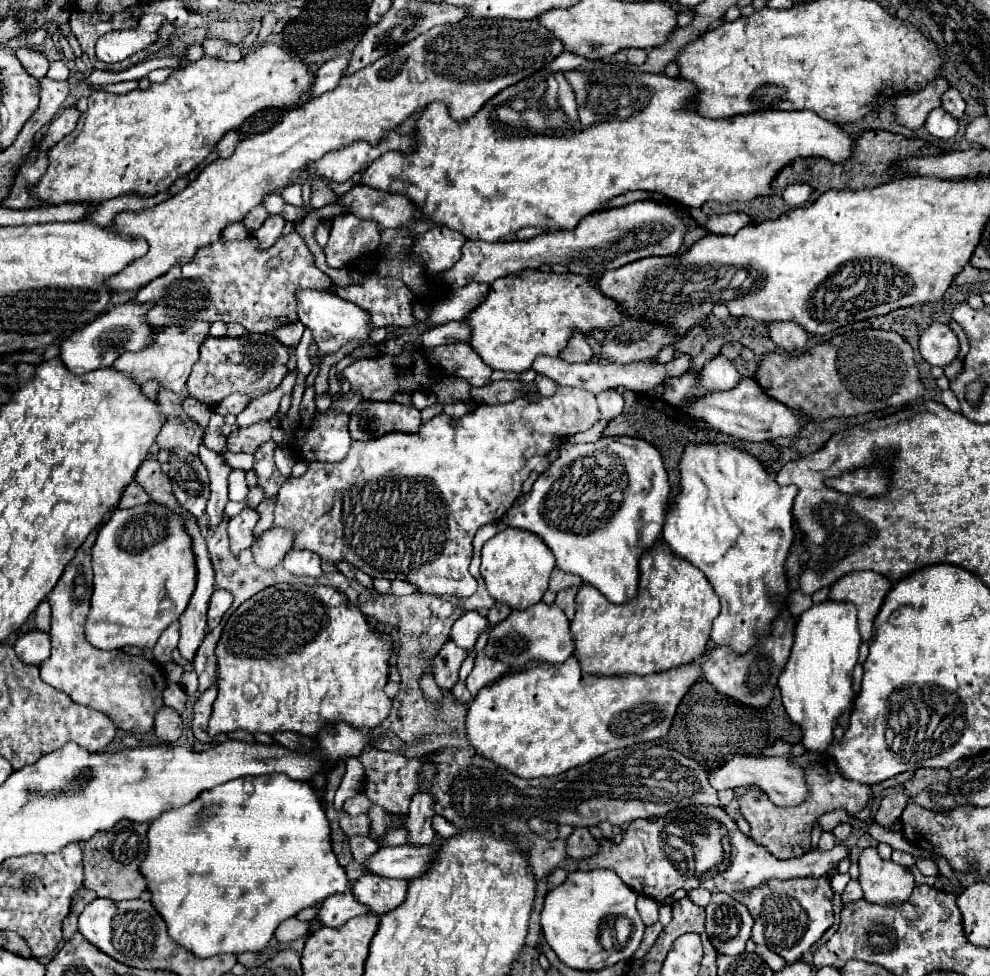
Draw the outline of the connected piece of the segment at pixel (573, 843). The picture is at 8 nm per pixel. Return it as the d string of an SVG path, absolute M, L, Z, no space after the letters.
M575 829L567 837L567 855L573 859L583 859L589 857L597 851L597 841L587 829Z

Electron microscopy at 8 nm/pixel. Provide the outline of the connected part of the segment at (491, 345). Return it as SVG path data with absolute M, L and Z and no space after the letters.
M525 269L517 275L507 275L491 285L487 299L475 307L465 319L471 329L469 345L491 369L523 373L541 357L557 357L571 337L571 329L589 333L599 327L609 331L623 321L619 305L603 299L597 289L591 289L581 275L545 273Z

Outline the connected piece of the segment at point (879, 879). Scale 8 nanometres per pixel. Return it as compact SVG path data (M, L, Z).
M873 847L859 855L859 869L859 883L865 899L877 905L899 905L909 899L915 887L915 879L909 869L893 861L883 861Z

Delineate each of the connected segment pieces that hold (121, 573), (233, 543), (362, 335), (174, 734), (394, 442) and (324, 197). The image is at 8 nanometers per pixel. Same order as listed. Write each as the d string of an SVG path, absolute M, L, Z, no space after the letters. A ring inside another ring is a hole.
M153 503L117 509L101 527L91 555L95 577L91 609L85 619L87 641L97 649L141 647L145 657L153 659L157 639L181 617L195 587L195 559L181 519ZM131 525L135 525L135 547L125 551L119 539Z
M243 509L237 517L229 519L227 533L229 533L229 549L237 557L243 549L249 549L253 543L253 527L257 523L257 511L255 509Z
M311 289L297 291L297 301L299 301L297 315L299 315L301 323L313 331L313 337L315 337L318 347L316 358L312 359L311 375L307 375L307 379L305 379L305 387L314 384L324 354L339 351L347 343L359 343L359 345L371 345L371 347L375 345L379 349L379 343L373 343L369 339L373 333L373 327L371 327L371 315L367 315L367 311L355 307L353 303L347 303L345 299L337 297L335 293L321 293L321 291L311 291Z
M163 707L155 715L155 735L165 743L175 743L183 731L183 717L171 707Z
M559 387L557 393L553 397L535 397L535 399L515 399L511 403L505 405L487 405L487 403L479 403L477 409L469 411L467 415L463 415L461 419L451 419L445 413L429 419L427 423L421 425L419 433L411 433L411 435L403 435L399 431L391 433L391 435L383 435L379 439L369 439L369 441L353 441L351 443L351 451L349 455L341 461L341 463L321 463L315 461L309 465L307 473L303 477L289 477L279 493L277 493L277 505L275 505L275 519L273 519L273 527L283 527L295 533L293 539L293 547L295 549L309 549L313 553L317 553L321 557L323 563L331 563L337 565L339 561L349 561L353 563L353 567L365 571L371 577L377 579L401 579L401 581L409 581L411 585L415 585L419 589L419 593L427 593L427 595L453 595L453 597L471 597L477 591L477 581L471 577L469 573L469 563L473 557L473 547L471 541L475 537L475 533L487 525L487 523L495 523L499 521L507 509L513 505L513 501L519 497L521 493L521 485L523 481L529 477L531 471L543 473L549 467L547 461L547 453L551 451L551 437L553 435L573 435L573 433L581 433L587 431L595 421L599 419L599 407L595 401L595 395L577 387ZM349 517L349 543L347 543L347 533L345 533L345 521Z
M314 180L311 185L310 205L316 209L333 204L336 195L324 182Z

